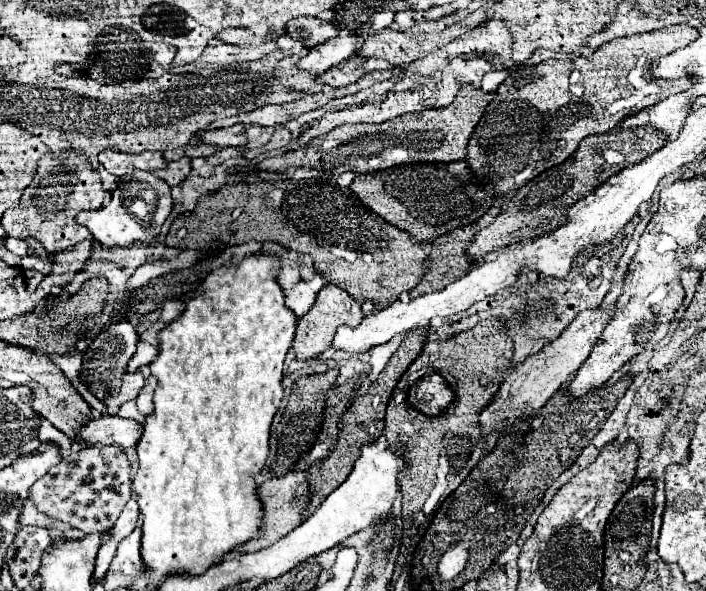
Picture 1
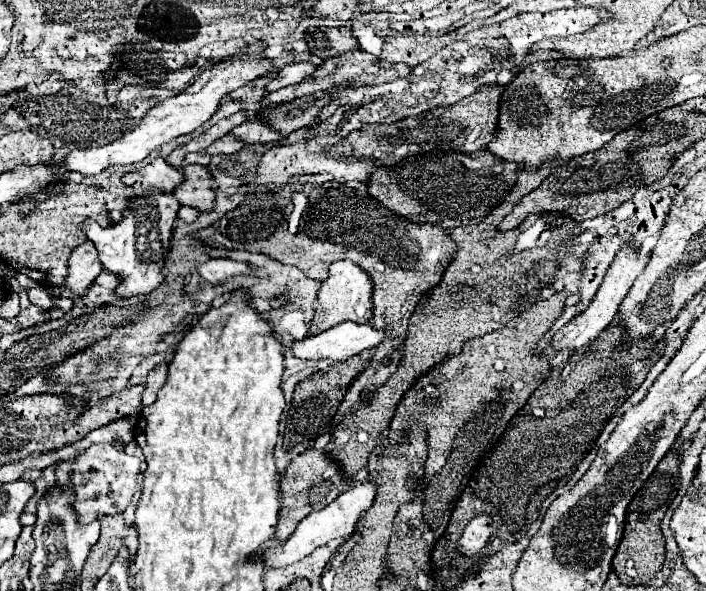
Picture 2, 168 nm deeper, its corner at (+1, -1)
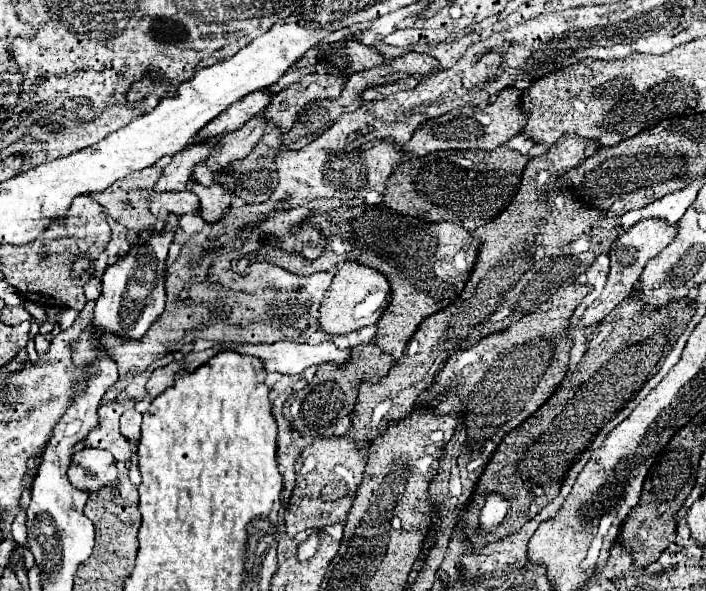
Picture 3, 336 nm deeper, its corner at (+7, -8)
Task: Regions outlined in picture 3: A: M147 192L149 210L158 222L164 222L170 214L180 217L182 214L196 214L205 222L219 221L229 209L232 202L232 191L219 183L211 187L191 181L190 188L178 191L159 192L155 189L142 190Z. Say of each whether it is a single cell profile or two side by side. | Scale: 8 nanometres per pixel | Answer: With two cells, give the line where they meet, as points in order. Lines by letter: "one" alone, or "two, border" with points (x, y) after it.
A: two, border (190, 187), (190, 190), (198, 199), (198, 214)

